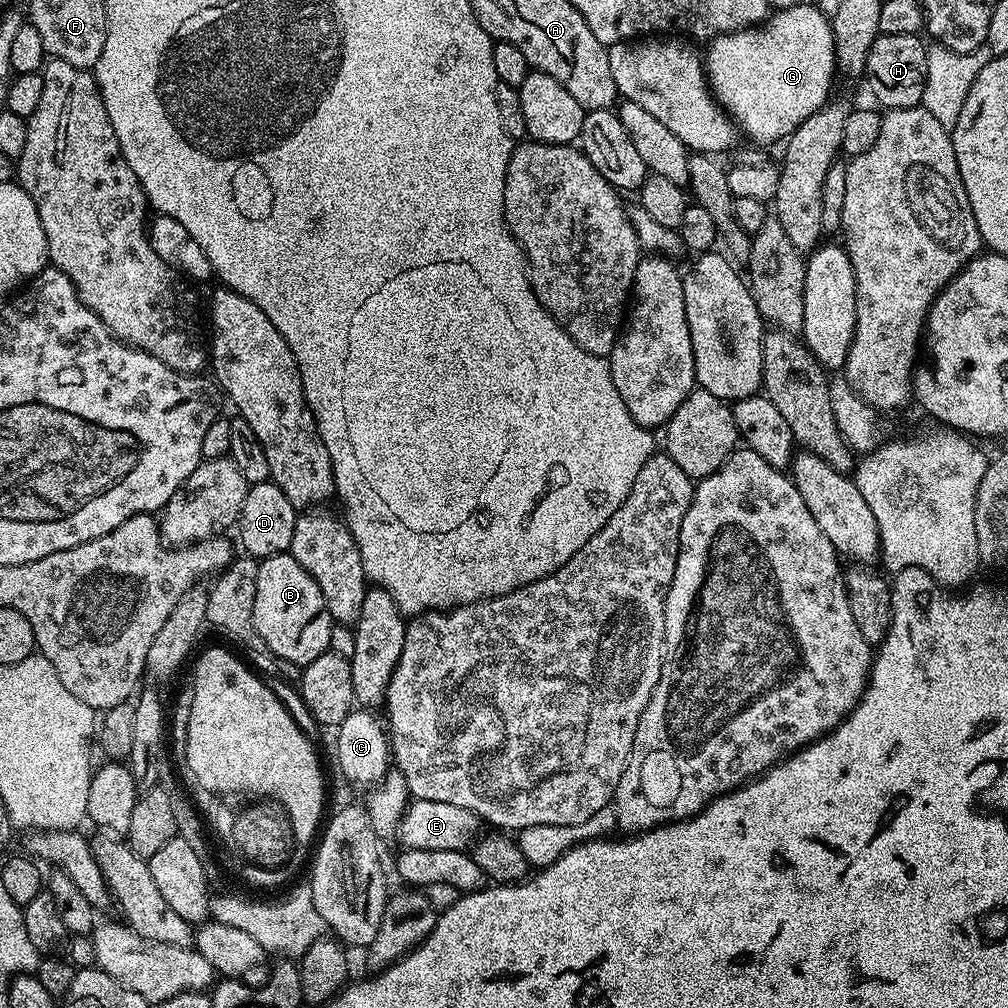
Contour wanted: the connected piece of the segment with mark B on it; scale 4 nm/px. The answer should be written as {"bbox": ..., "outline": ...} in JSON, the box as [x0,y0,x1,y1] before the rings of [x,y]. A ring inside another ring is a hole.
{"bbox":[254,552,333,666],"outline":[[[279,552],[259,561],[258,591],[254,593],[254,630],[274,655],[297,666],[314,662],[314,658],[329,651],[333,623],[330,610],[326,610],[326,598],[322,598],[322,590],[318,590],[318,582],[298,566],[291,554]]]}

